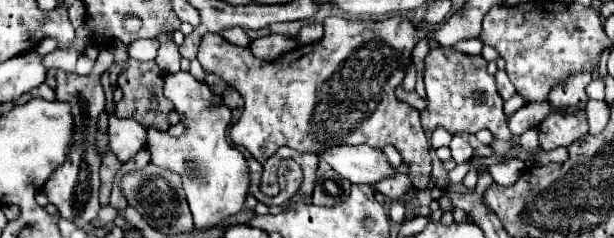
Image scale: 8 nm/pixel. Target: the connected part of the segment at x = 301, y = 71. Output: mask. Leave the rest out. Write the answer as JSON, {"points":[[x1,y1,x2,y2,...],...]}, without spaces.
{"points":[[329,16,325,22,325,36,319,42,299,46,293,52,283,54,275,62,259,60,251,54,249,48,229,44,219,34,209,34,199,46,197,60,205,72,211,72,233,86,245,100,243,114,239,122,231,128,229,136,237,146,243,146,251,152,257,162,271,158,281,146,289,146,299,152,317,152,333,146,357,146,369,144,371,148,383,148,393,144,403,156,403,164,409,168,411,184,417,190,431,186,431,152,427,144,425,130,419,120,419,112,395,98,395,88,401,84,407,66,411,64,411,50,423,30,417,30,407,18,393,16,389,20,345,20]]}

